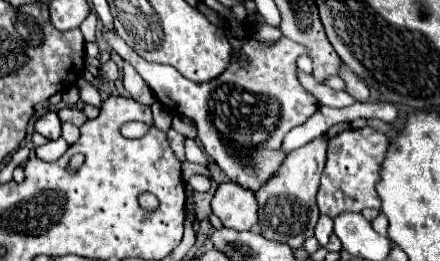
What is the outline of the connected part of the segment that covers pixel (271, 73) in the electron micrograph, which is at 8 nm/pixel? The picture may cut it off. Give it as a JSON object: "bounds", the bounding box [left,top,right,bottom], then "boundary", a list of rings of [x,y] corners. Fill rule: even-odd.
{"bounds":[102,29,318,191],"boundary":[[[104,29],[102,35],[110,47],[118,51],[150,85],[160,103],[170,107],[172,113],[180,113],[194,121],[198,139],[202,141],[206,153],[234,183],[244,189],[256,191],[276,173],[284,161],[284,153],[280,151],[284,135],[318,111],[316,97],[312,97],[296,81],[294,63],[300,55],[308,53],[308,49],[300,43],[296,43],[294,49],[294,43],[286,37],[282,37],[274,47],[264,47],[258,41],[246,41],[240,55],[232,53],[228,69],[220,77],[206,83],[194,83],[168,65],[146,61],[108,29]]]}

